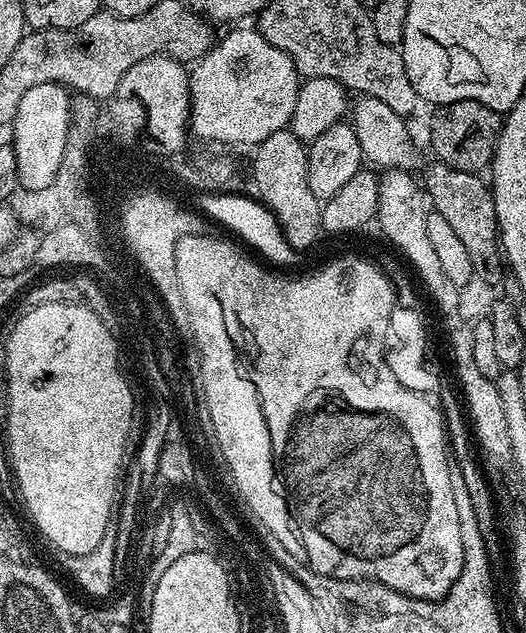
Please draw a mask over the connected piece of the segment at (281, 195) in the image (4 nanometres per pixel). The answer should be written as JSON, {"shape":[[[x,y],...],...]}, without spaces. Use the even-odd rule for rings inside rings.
{"shape":[[[284,127],[276,134],[268,134],[264,142],[253,149],[254,152],[254,188],[257,199],[266,205],[278,219],[284,234],[293,248],[299,250],[313,249],[318,236],[323,235],[322,205],[308,190],[307,145],[296,134]]]}

